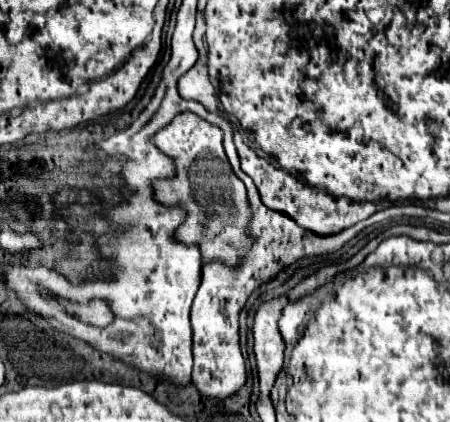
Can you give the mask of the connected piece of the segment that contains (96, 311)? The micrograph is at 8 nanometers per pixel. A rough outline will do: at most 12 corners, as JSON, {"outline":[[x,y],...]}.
{"outline":[[104,302],[88,306],[66,304],[82,322],[108,326],[112,312]]}

